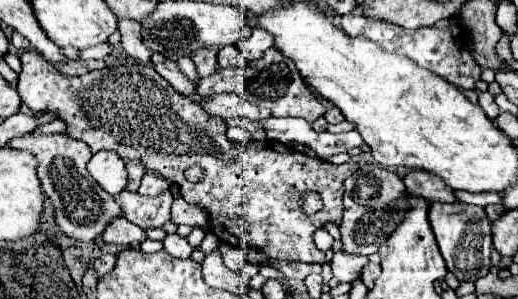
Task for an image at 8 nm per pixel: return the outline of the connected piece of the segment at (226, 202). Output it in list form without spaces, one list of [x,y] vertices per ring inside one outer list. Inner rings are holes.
[[[23,53],[23,55],[21,55],[21,63],[23,63],[23,71],[19,73],[17,93],[21,95],[21,101],[23,101],[33,113],[39,113],[39,115],[51,113],[51,115],[55,115],[57,119],[61,119],[61,121],[67,125],[65,135],[87,143],[89,149],[91,149],[93,153],[103,151],[103,149],[105,149],[105,151],[115,151],[123,161],[135,161],[135,159],[137,159],[137,161],[141,161],[151,173],[161,175],[161,177],[165,177],[167,181],[175,181],[175,183],[179,185],[179,191],[181,191],[183,199],[185,199],[187,203],[191,203],[191,205],[201,207],[201,209],[209,215],[211,233],[215,233],[215,235],[219,237],[221,243],[227,243],[227,245],[235,245],[235,243],[237,243],[237,245],[243,247],[243,249],[245,249],[245,247],[247,247],[247,249],[253,249],[253,247],[255,247],[255,249],[263,251],[269,259],[279,259],[279,261],[305,261],[305,263],[318,264],[323,264],[325,262],[325,254],[318,250],[315,243],[313,243],[313,233],[315,233],[315,229],[325,227],[327,221],[341,223],[341,215],[343,215],[343,191],[345,191],[343,181],[359,169],[357,161],[347,161],[347,163],[343,163],[343,165],[331,165],[331,163],[327,163],[327,161],[323,161],[323,159],[307,157],[307,155],[303,155],[303,153],[299,153],[299,151],[295,151],[295,149],[291,149],[291,147],[287,147],[287,145],[283,145],[283,143],[279,143],[279,141],[271,141],[271,139],[265,139],[265,141],[251,141],[251,143],[237,143],[237,141],[231,141],[231,139],[225,137],[225,123],[223,123],[221,117],[213,117],[213,115],[205,113],[195,101],[191,101],[191,99],[187,99],[185,95],[177,93],[177,91],[153,69],[151,63],[145,63],[145,65],[143,65],[143,63],[127,63],[127,65],[117,65],[117,67],[105,67],[105,69],[101,69],[101,71],[89,71],[89,73],[79,75],[79,77],[67,77],[67,75],[59,73],[49,61],[45,61],[45,59],[43,59],[41,55],[37,55],[37,53]],[[225,157],[229,157],[231,161],[229,161],[229,163],[223,163]],[[193,165],[197,165],[197,167],[201,167],[201,169],[205,171],[205,177],[203,177],[203,181],[199,181],[199,183],[191,183],[191,181],[187,181],[185,175],[183,175],[185,169],[189,169],[189,167],[193,167]],[[303,191],[317,191],[317,193],[321,195],[321,199],[323,199],[323,209],[317,211],[315,215],[305,215],[305,213],[301,211],[301,207],[299,207],[299,201],[301,201],[301,193],[303,193]]]

